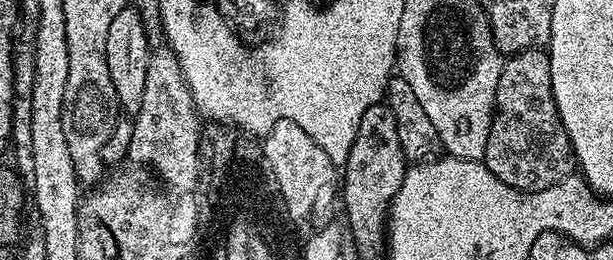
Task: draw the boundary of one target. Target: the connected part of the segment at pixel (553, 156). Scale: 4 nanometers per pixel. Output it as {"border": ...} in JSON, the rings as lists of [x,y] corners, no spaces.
{"border":[[[546,49],[512,53],[503,63],[494,97],[495,115],[482,161],[498,178],[512,184],[550,186],[553,179],[572,173],[576,160],[551,91],[551,55]]]}

